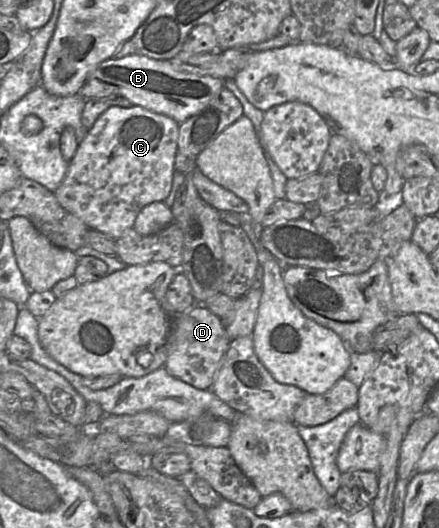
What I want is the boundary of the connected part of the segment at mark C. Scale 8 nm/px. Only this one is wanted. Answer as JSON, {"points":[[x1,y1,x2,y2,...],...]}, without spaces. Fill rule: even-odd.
{"points":[[137,105,129,108,109,108,87,131,70,160,65,178,53,192,58,202,81,219,89,229,101,231,118,239,125,230,133,228,142,208,152,202,164,202,169,195,175,172,175,157,178,153,179,125,166,115]]}

